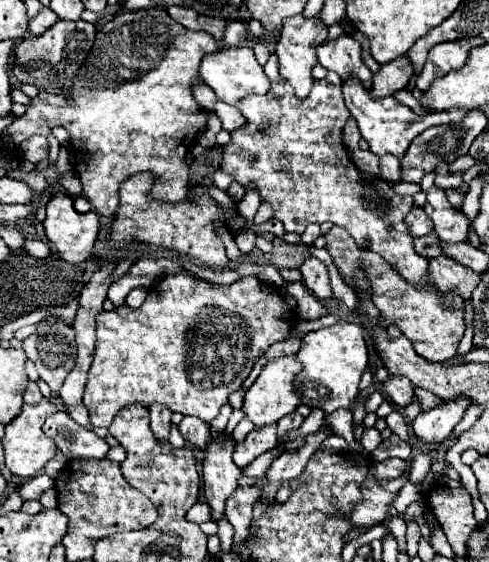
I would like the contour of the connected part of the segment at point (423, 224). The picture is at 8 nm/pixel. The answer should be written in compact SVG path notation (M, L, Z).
M417 207L409 211L409 215L405 217L405 223L407 223L409 233L411 233L413 239L423 237L423 235L427 235L427 233L433 231L433 223L431 223L431 219L425 215L423 209L417 209Z

